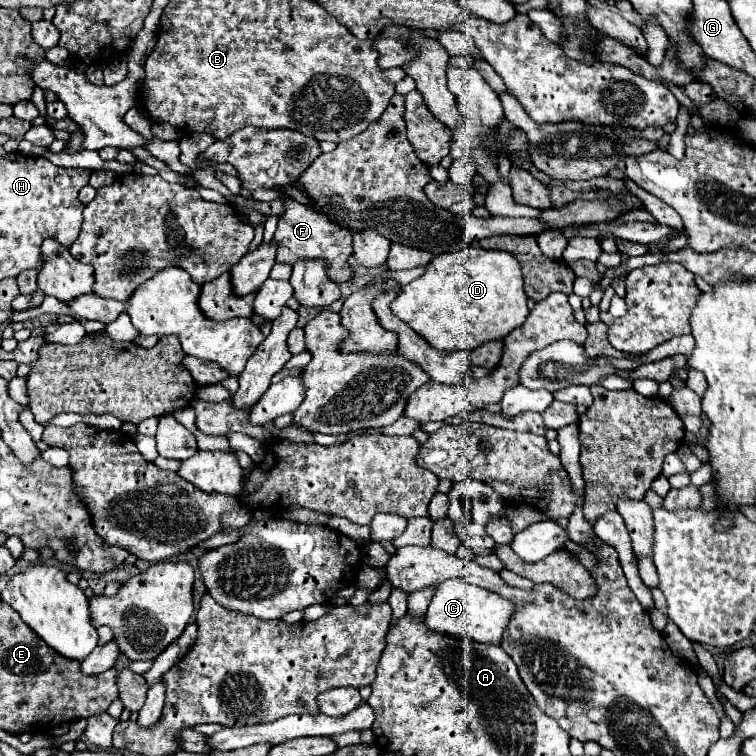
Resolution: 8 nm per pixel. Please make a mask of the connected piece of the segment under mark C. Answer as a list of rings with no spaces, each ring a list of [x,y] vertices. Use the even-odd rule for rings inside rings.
[[[448,579],[438,585],[430,607],[426,611],[426,625],[434,631],[448,635],[460,635],[464,639],[474,639],[486,645],[498,645],[504,629],[508,627],[512,615],[520,609],[520,603],[504,599],[492,591],[484,591],[476,585],[464,583],[464,579]]]

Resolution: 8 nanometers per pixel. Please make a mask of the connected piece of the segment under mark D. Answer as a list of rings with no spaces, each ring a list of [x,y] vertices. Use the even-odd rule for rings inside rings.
[[[478,245],[436,255],[424,275],[402,287],[402,293],[390,303],[390,309],[440,351],[472,351],[486,341],[504,339],[512,329],[520,327],[530,313],[526,311],[524,277],[518,259],[512,253],[508,255],[508,251],[488,251]]]

